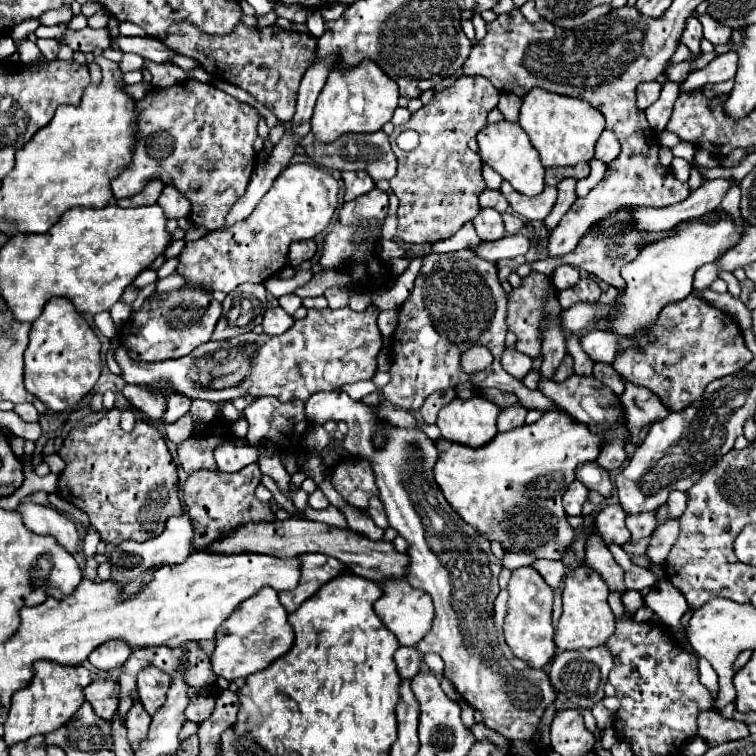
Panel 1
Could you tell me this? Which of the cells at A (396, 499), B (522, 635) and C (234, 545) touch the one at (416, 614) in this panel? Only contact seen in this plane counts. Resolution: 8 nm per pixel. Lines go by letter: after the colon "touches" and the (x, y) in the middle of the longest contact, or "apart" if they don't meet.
A: touches (432, 604)
B: apart
C: touches (391, 578)

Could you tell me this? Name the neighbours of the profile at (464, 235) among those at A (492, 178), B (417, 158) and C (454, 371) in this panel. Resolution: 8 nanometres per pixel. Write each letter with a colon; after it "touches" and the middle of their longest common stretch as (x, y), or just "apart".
A: apart
B: touches (453, 234)
C: touches (452, 251)

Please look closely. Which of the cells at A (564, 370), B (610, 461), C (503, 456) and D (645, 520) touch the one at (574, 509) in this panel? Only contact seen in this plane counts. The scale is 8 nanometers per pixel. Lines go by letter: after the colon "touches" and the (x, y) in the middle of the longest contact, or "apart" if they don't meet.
A: apart
B: apart
C: touches (563, 496)
D: apart

